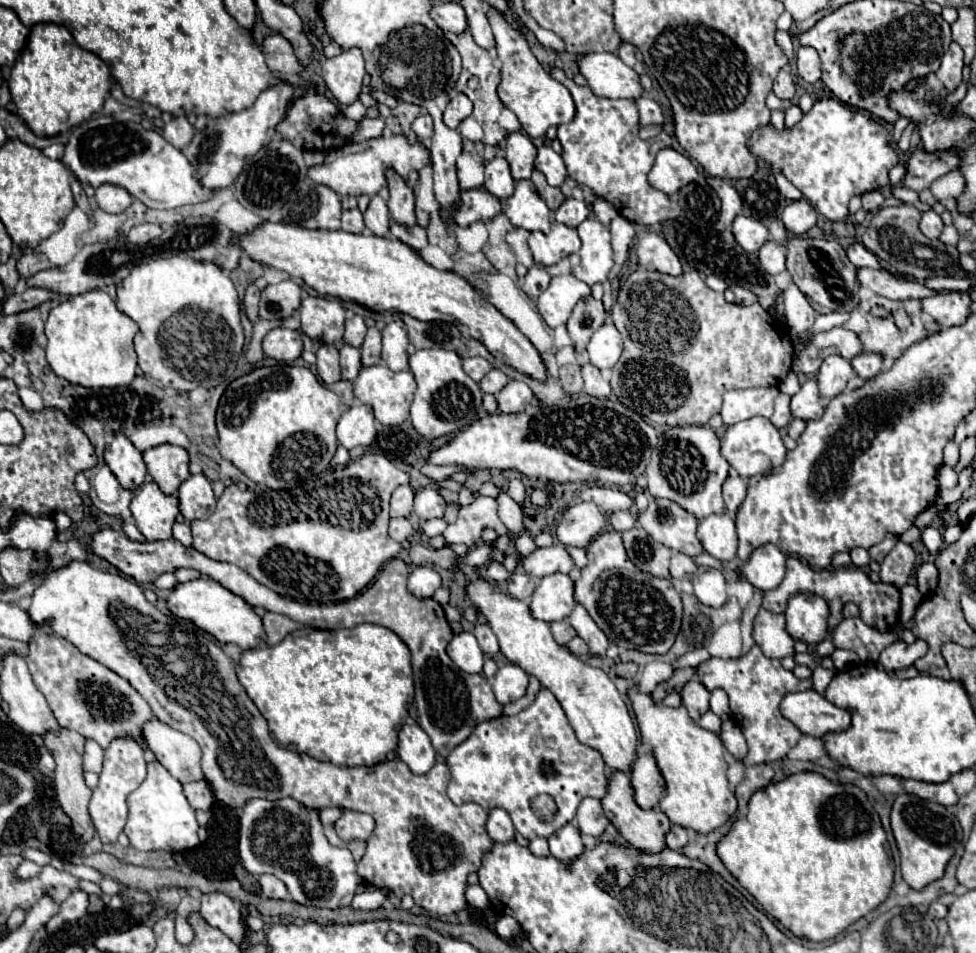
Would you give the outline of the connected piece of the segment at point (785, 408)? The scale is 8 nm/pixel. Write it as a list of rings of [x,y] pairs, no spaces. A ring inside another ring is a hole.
[[[780,393],[780,395],[776,397],[776,401],[774,401],[774,415],[770,417],[770,421],[772,421],[772,425],[778,427],[778,429],[786,427],[786,425],[792,421],[792,413],[790,413],[790,395]]]

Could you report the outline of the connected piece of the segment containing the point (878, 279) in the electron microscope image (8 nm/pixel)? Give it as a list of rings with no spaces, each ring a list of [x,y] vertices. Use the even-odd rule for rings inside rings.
[[[858,269],[858,281],[864,287],[870,287],[882,297],[888,299],[926,299],[930,295],[938,295],[938,291],[930,291],[916,279],[900,279],[890,269]]]

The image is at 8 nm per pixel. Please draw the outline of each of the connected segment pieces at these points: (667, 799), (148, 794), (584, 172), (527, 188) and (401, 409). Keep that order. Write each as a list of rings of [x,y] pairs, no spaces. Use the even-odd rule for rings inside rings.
[[[638,689],[630,691],[630,699],[636,711],[640,737],[650,743],[658,767],[666,779],[666,795],[660,801],[662,813],[680,827],[694,829],[696,833],[710,833],[722,827],[736,813],[736,797],[726,779],[728,763],[724,759],[724,745],[712,731],[698,727],[684,707],[664,707],[654,703],[650,695]],[[654,743],[658,743],[654,747]]]
[[[158,761],[148,763],[148,777],[136,791],[130,793],[128,805],[130,805],[130,813],[124,833],[128,835],[132,847],[140,851],[162,849],[162,851],[178,853],[200,845],[198,821],[194,809],[188,805],[182,793],[182,783],[170,777],[170,773]]]
[[[554,69],[552,77],[566,85],[576,103],[576,115],[570,123],[558,127],[558,139],[564,147],[562,159],[566,163],[568,175],[588,185],[598,197],[612,203],[620,215],[632,223],[656,225],[666,219],[676,219],[680,215],[678,203],[670,201],[666,193],[650,187],[648,173],[654,165],[654,155],[650,153],[650,143],[638,137],[638,109],[632,99],[602,99],[596,97],[590,87],[580,87],[564,75],[564,71]]]
[[[518,181],[514,193],[506,199],[504,215],[514,227],[528,231],[550,231],[550,209],[538,195],[532,181]]]
[[[386,365],[362,367],[360,375],[354,381],[356,399],[362,401],[364,405],[370,405],[374,409],[374,417],[386,427],[402,425],[408,419],[408,409],[410,409],[414,391],[416,391],[416,381],[414,381],[414,375],[410,371],[394,373]]]

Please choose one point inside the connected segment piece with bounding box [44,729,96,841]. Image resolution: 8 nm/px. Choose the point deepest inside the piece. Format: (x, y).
(73, 794)

